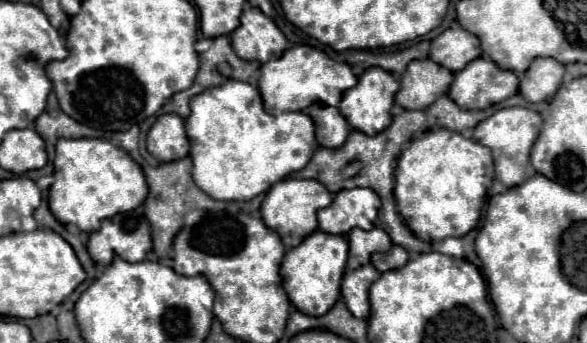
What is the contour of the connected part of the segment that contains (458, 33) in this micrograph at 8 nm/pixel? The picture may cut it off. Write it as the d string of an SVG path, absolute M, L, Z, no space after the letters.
M451 26L443 34L439 34L431 42L429 58L451 72L461 70L461 66L467 66L473 62L473 58L481 56L481 44L479 40L463 30L461 26Z

